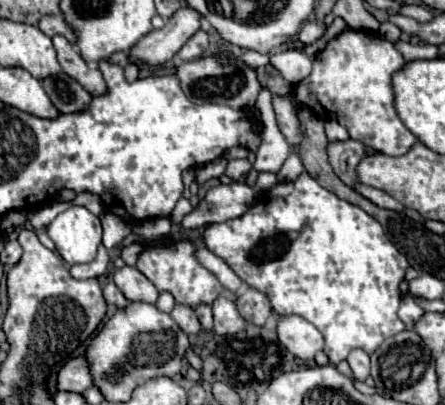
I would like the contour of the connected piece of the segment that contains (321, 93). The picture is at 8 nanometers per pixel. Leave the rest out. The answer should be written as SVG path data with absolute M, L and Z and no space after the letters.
M348 31L328 41L326 49L318 53L314 59L312 73L302 79L296 87L296 101L306 103L320 119L336 119L346 127L348 135L372 151L380 151L386 155L404 155L414 143L416 137L406 129L394 109L394 93L392 93L392 73L404 65L404 57L396 51L394 43L384 39L374 31Z

